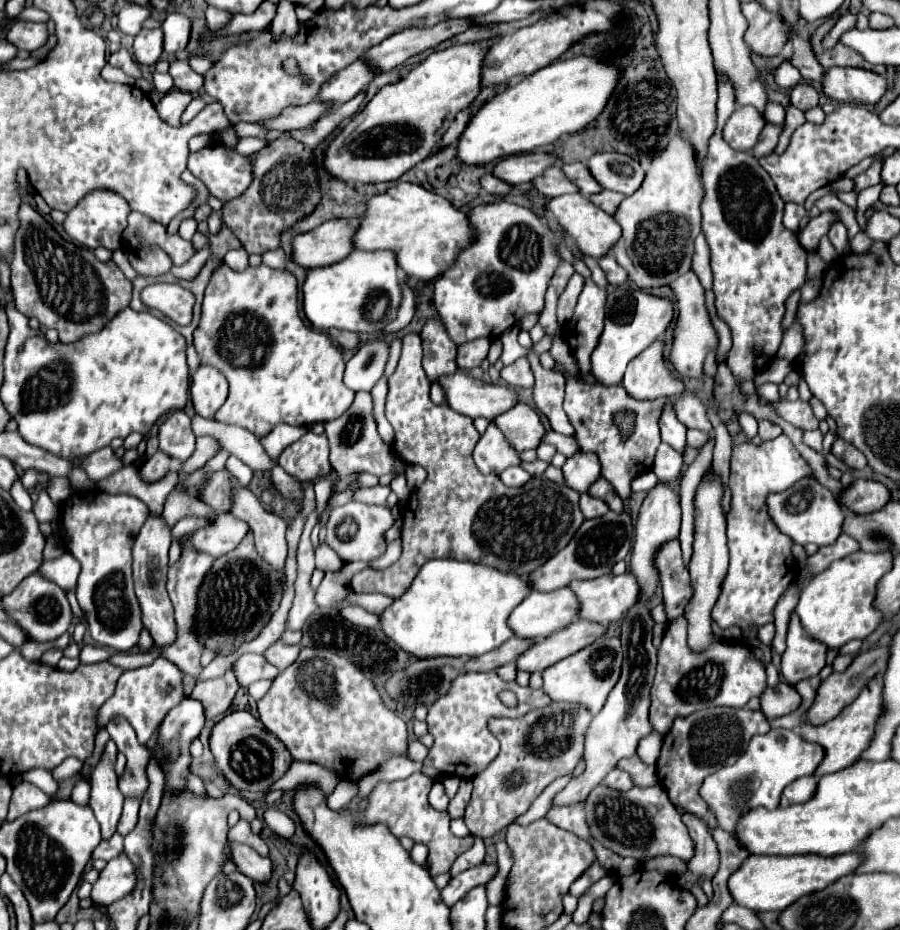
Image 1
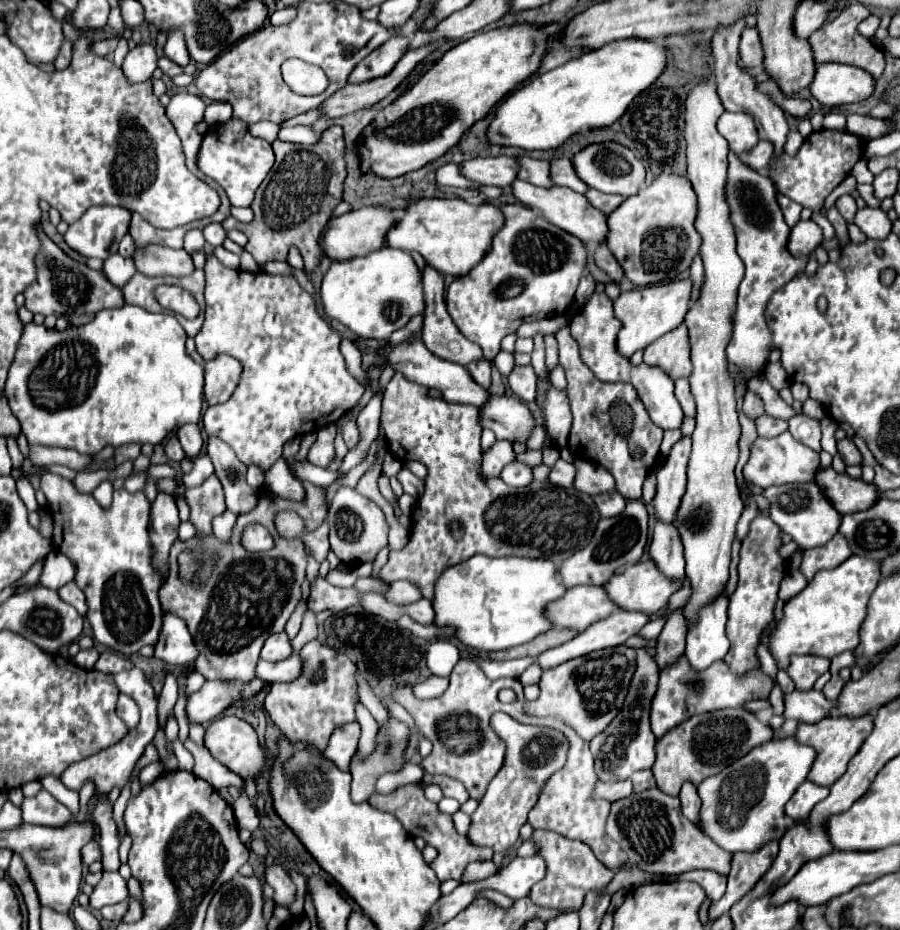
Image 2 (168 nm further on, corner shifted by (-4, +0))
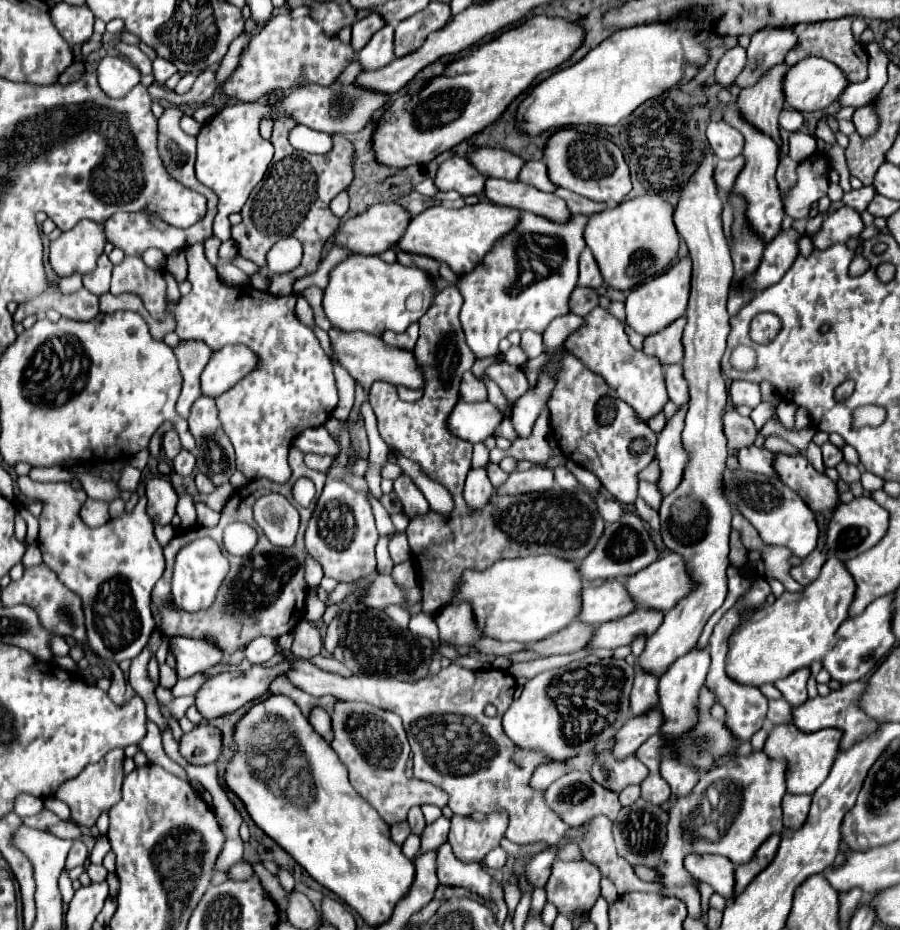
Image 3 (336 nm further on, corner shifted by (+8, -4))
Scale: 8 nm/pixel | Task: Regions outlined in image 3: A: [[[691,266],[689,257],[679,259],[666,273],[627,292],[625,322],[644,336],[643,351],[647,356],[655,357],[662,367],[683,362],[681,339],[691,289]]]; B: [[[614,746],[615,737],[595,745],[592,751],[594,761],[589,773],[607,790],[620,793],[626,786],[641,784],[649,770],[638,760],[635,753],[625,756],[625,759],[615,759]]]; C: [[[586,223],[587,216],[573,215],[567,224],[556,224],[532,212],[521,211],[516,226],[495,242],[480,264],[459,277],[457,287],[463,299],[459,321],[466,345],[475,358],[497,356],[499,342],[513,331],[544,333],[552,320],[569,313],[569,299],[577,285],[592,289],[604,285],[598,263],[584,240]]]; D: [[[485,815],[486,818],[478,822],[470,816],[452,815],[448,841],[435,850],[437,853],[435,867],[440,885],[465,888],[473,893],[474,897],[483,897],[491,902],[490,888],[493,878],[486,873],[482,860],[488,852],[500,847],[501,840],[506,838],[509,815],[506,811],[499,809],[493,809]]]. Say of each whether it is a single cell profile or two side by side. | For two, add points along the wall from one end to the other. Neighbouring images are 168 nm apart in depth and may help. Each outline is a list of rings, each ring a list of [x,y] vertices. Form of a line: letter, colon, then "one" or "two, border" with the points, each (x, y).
A: two, border (684, 315), (678, 317), (660, 331), (644, 337)
B: one
C: two, border (586, 246), (578, 256), (577, 284)
D: two, border (446, 841), (450, 844), (452, 852), (460, 860), (464, 862), (479, 861), (481, 863)

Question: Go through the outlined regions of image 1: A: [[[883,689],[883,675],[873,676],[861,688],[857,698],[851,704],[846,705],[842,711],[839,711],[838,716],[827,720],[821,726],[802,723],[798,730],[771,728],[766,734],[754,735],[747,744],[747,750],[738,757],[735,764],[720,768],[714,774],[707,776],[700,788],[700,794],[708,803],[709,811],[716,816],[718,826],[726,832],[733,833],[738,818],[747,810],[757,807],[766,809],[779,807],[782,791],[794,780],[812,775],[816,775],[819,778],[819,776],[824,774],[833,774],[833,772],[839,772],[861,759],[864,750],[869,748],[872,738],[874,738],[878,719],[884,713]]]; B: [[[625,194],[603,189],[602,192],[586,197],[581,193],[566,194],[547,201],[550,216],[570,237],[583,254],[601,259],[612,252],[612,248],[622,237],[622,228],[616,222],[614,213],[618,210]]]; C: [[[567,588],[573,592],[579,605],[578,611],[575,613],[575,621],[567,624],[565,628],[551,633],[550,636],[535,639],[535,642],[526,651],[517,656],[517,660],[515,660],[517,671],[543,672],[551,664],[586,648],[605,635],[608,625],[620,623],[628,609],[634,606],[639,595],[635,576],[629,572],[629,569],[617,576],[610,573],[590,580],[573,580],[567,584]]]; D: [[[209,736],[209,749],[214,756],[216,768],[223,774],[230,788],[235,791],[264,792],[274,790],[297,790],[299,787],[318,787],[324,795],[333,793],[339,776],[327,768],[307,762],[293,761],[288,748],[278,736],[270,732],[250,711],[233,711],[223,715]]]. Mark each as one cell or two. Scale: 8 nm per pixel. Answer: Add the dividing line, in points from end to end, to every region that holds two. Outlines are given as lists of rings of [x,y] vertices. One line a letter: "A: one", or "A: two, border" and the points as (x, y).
A: two, border (798, 730), (806, 740), (818, 743), (824, 750), (823, 758), (817, 766), (815, 774)
B: two, border (589, 197), (593, 203), (612, 215)
C: two, border (576, 619), (586, 619), (590, 622), (607, 625)
D: two, border (293, 761), (281, 776), (269, 790)

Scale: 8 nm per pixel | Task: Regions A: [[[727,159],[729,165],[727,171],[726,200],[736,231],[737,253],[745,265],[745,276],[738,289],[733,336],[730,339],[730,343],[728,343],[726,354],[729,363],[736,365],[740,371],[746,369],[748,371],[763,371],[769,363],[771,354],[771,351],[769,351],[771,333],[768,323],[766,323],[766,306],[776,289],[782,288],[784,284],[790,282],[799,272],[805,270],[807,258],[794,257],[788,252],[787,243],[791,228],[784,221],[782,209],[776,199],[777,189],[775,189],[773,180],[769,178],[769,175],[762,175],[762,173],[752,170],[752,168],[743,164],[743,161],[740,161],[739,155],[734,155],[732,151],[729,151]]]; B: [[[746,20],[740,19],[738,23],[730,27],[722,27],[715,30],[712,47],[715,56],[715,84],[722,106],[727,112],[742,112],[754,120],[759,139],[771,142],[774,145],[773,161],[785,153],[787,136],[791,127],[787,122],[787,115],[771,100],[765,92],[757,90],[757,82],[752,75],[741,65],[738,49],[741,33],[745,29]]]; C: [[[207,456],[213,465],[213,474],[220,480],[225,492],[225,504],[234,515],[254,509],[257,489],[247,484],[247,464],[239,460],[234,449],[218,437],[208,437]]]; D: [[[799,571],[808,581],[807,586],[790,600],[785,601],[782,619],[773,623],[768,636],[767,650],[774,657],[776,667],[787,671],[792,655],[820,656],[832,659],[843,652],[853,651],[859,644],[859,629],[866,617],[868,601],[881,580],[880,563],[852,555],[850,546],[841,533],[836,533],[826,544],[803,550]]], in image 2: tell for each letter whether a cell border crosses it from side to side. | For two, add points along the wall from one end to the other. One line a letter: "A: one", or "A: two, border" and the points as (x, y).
A: one
B: one
C: one
D: two, border (852, 555), (835, 567), (819, 570), (808, 581)

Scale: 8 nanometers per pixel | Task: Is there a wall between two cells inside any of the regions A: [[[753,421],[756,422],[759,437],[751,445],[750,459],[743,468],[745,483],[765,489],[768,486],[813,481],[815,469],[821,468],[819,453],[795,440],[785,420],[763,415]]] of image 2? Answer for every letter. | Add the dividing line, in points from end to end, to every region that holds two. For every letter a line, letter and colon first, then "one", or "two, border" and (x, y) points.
A: two, border (787, 431), (782, 431), (772, 437), (759, 437)

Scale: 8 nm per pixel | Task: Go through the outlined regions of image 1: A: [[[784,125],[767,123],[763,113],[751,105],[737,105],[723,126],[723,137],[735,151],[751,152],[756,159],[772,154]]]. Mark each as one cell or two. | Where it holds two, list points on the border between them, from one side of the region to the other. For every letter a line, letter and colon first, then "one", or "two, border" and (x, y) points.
A: two, border (767, 123), (761, 129), (751, 151)

